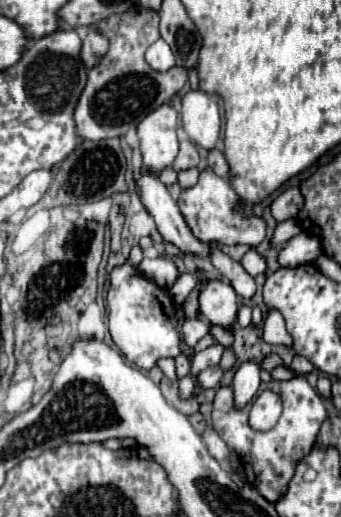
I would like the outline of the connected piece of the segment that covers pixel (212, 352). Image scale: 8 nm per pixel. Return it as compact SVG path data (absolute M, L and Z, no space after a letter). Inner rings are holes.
M215 343L215 345L211 345L211 347L203 349L203 351L199 351L199 353L195 355L195 359L193 359L191 375L195 377L195 375L197 375L201 369L205 369L205 367L211 367L211 365L219 365L219 361L221 361L221 355L223 355L223 349L225 349L225 347L221 347L219 343Z

